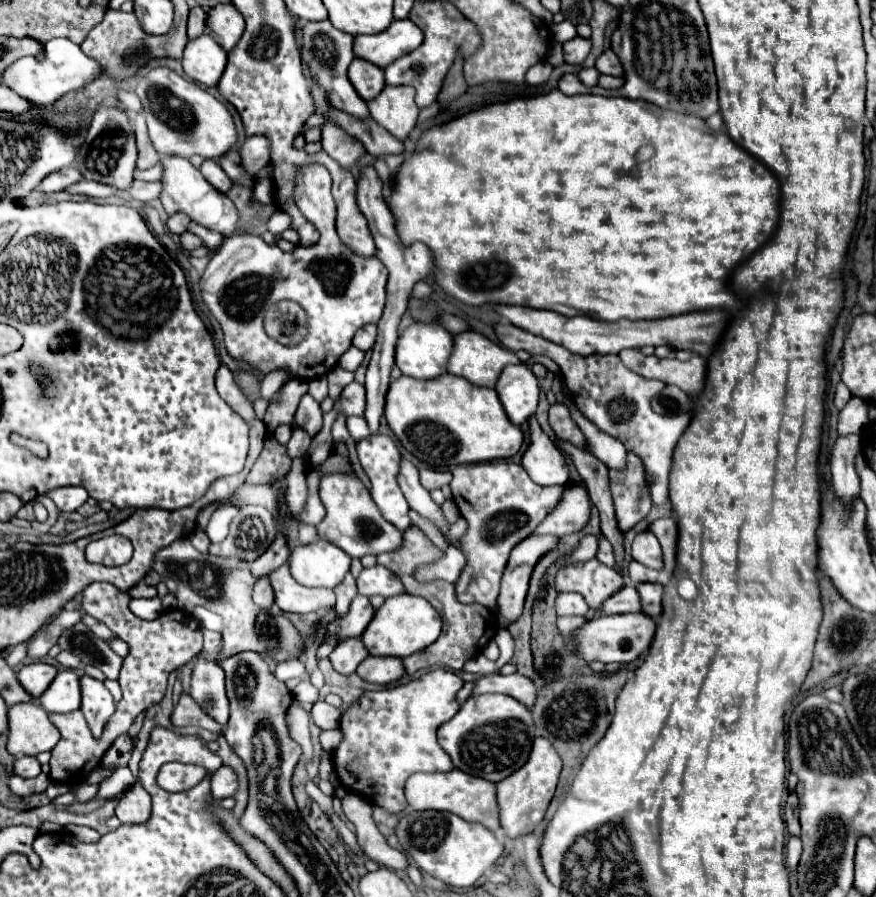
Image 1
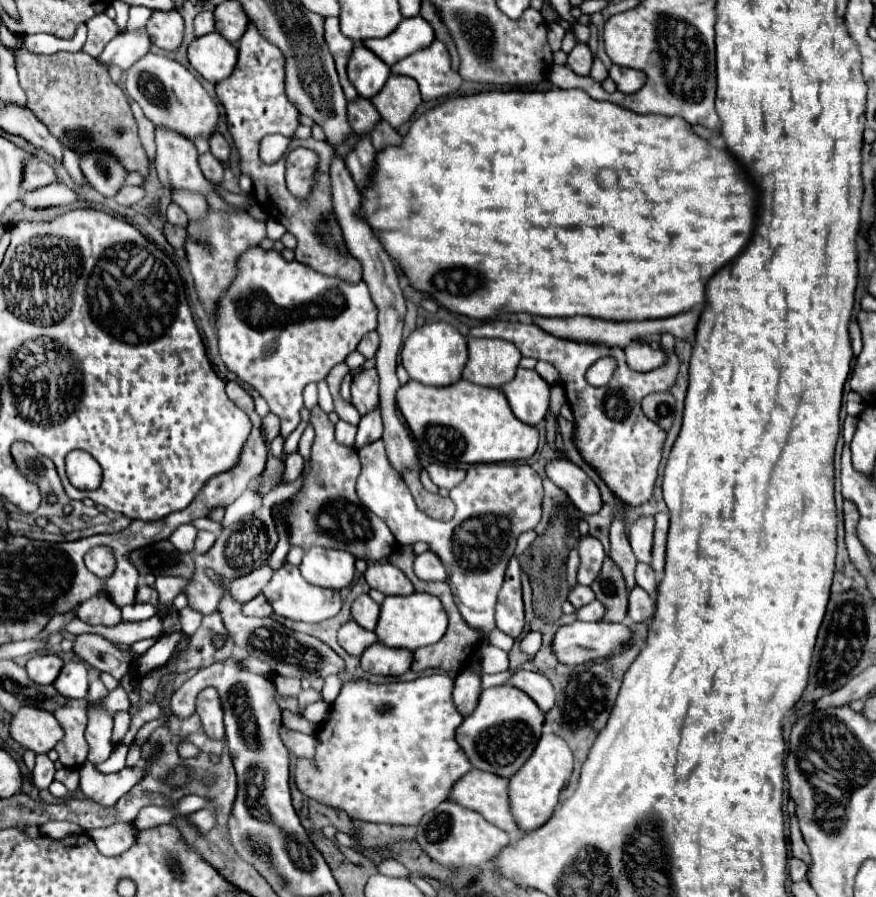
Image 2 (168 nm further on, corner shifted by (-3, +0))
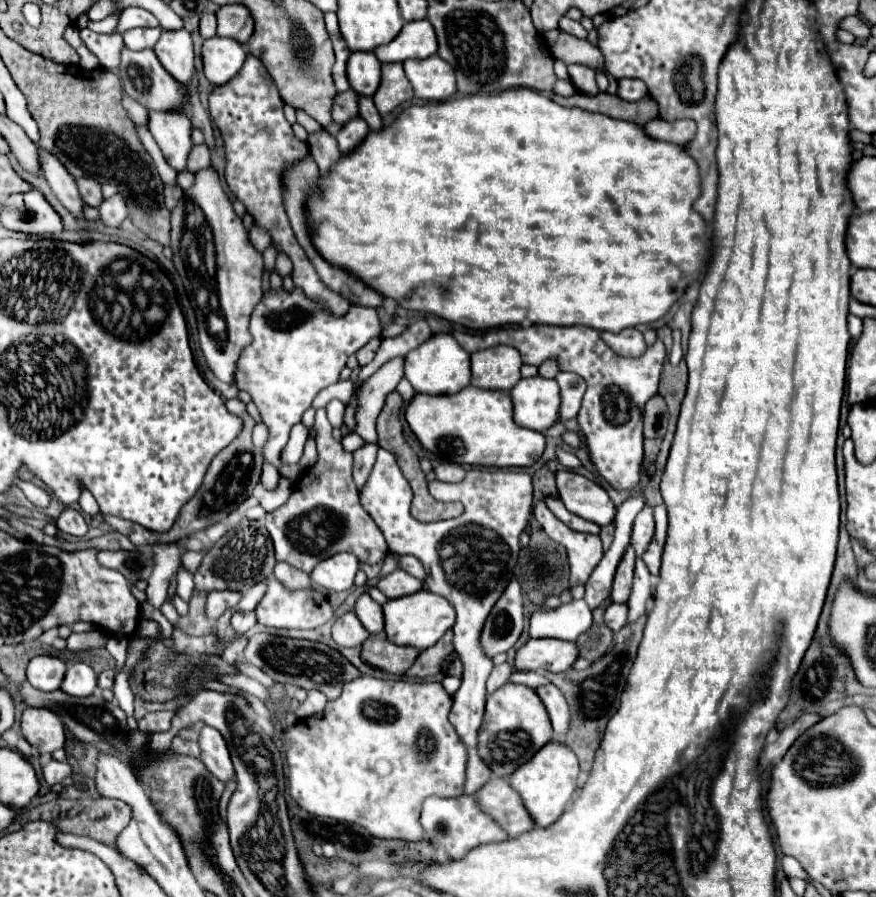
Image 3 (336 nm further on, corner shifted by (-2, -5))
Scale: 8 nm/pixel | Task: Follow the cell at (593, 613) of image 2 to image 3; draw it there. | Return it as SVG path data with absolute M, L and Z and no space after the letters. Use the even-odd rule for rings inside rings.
M583 599L561 604L553 610L535 610L531 614L531 638L557 638L575 642L591 626L591 608Z

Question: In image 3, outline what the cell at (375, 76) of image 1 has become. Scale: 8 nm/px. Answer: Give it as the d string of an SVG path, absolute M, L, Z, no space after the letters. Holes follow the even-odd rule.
M353 52L347 60L347 78L357 94L373 96L381 82L381 62L373 52Z

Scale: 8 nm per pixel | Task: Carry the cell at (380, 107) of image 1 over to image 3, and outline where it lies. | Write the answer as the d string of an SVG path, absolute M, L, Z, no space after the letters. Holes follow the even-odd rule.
M401 62L383 64L381 70L383 70L381 84L377 92L373 94L373 100L375 100L379 114L387 114L387 112L393 112L399 104L409 102L413 98L413 88L407 82Z

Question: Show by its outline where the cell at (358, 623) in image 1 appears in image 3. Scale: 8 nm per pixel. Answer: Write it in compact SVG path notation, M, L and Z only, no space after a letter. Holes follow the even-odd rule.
M361 594L361 596L357 598L355 612L357 612L361 624L365 626L365 630L367 630L369 634L377 634L377 632L383 630L383 626L385 626L383 608L381 608L381 604L377 604L369 594Z

